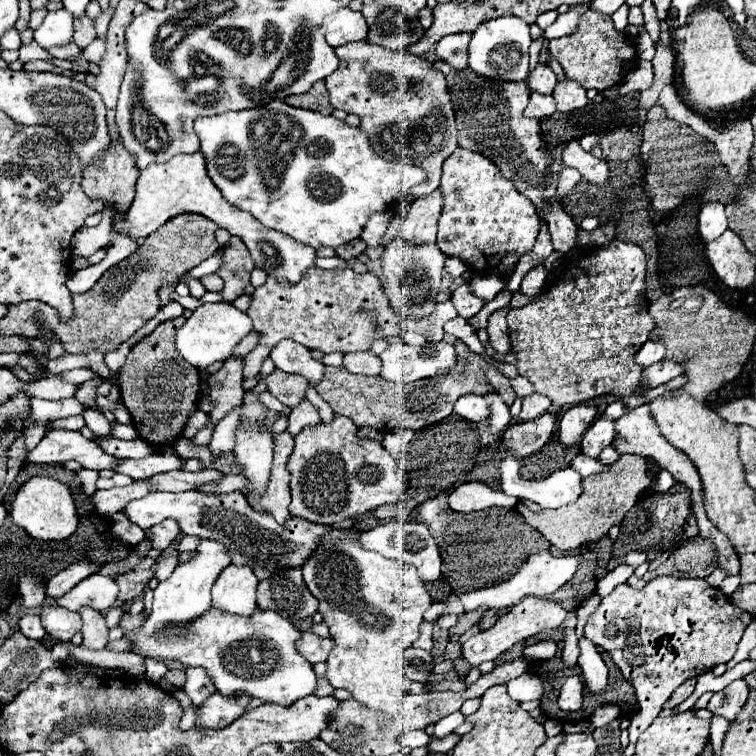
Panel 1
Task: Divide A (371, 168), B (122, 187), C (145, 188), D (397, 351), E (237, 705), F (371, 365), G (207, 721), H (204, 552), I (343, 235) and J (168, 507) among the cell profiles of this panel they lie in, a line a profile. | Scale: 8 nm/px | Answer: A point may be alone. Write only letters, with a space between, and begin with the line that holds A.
A I
B
C
D
E G
F
H
J

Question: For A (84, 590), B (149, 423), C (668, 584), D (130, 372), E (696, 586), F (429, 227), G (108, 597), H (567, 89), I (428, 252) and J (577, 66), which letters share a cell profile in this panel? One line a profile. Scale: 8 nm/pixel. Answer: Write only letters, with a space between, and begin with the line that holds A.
A G
B D
C E
F
H
I
J

